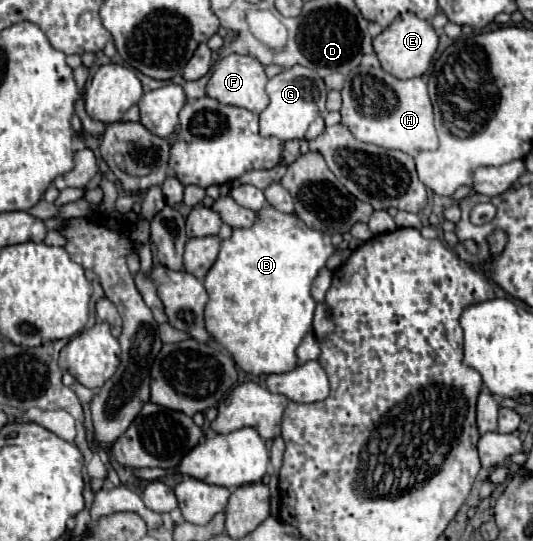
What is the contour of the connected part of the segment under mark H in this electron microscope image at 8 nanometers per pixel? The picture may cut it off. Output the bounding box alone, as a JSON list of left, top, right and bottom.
[341,68,439,156]

